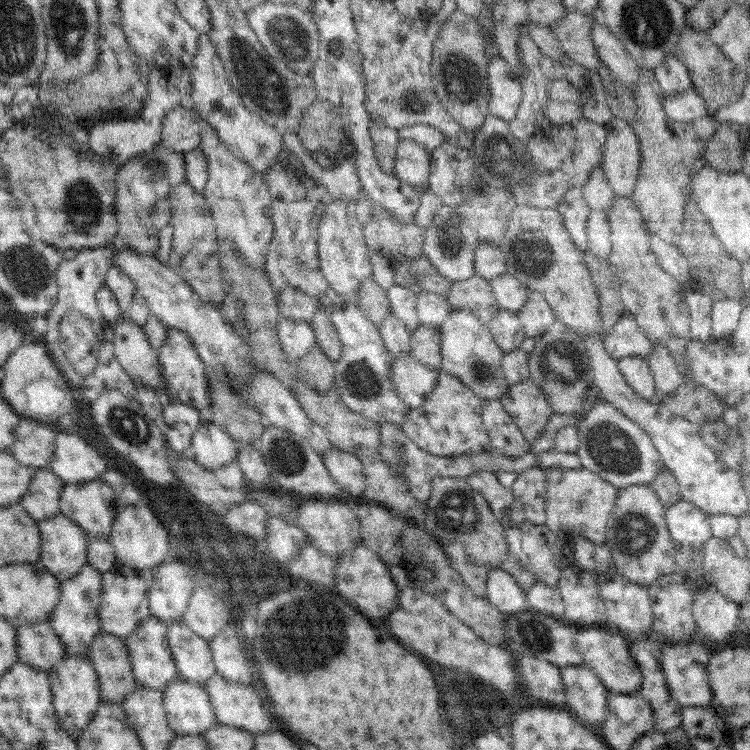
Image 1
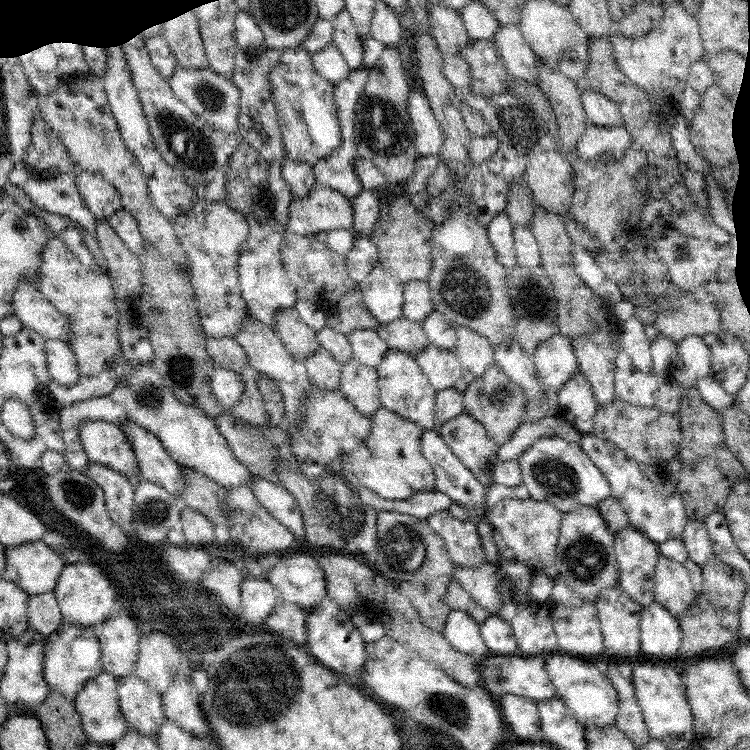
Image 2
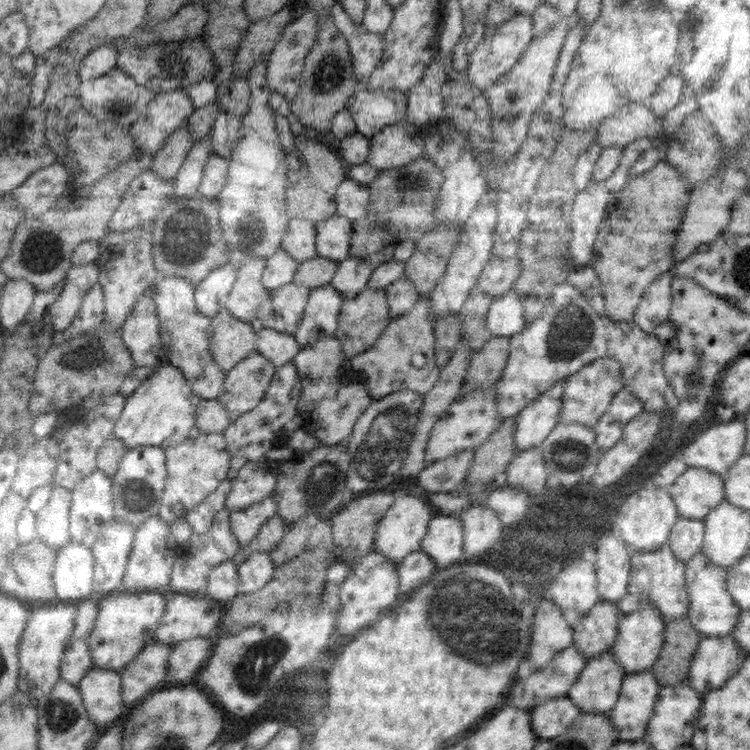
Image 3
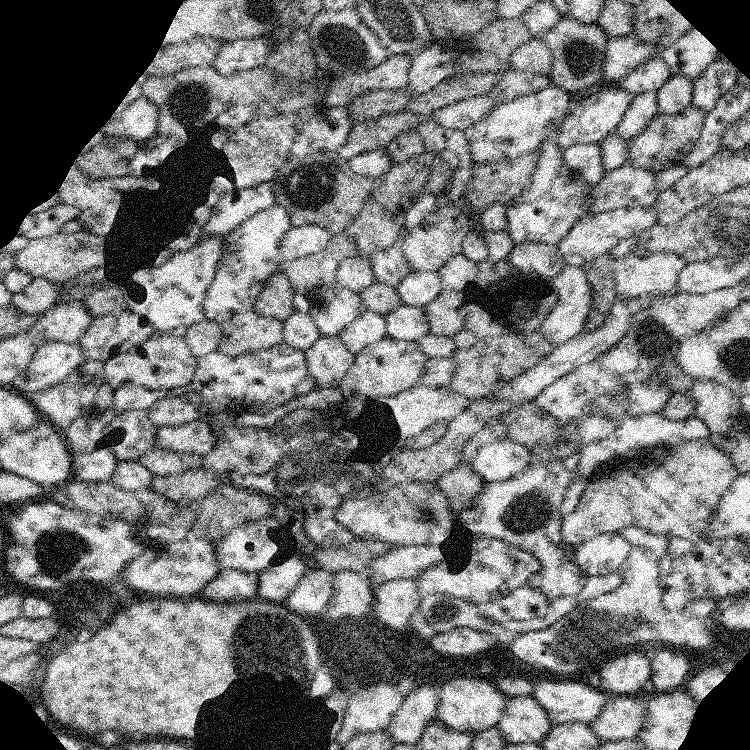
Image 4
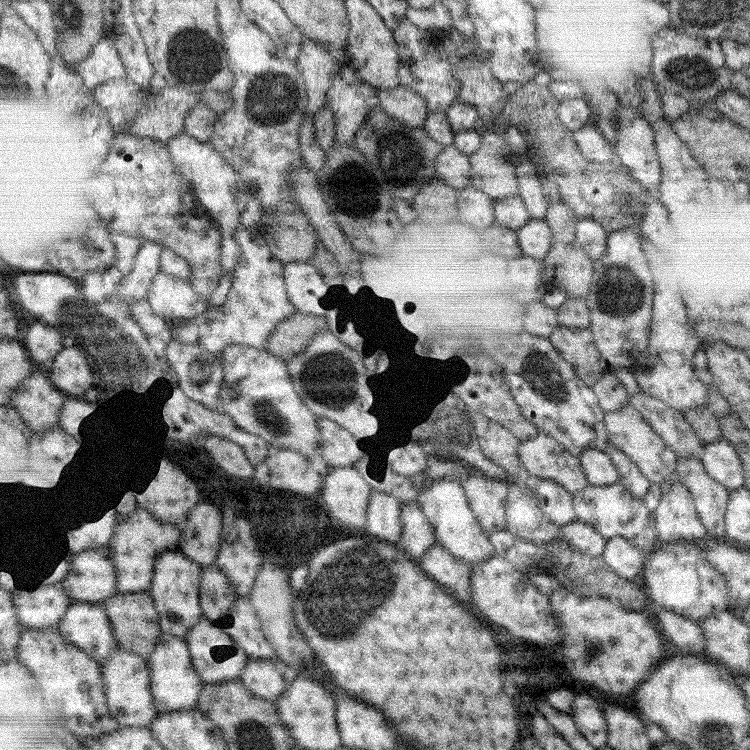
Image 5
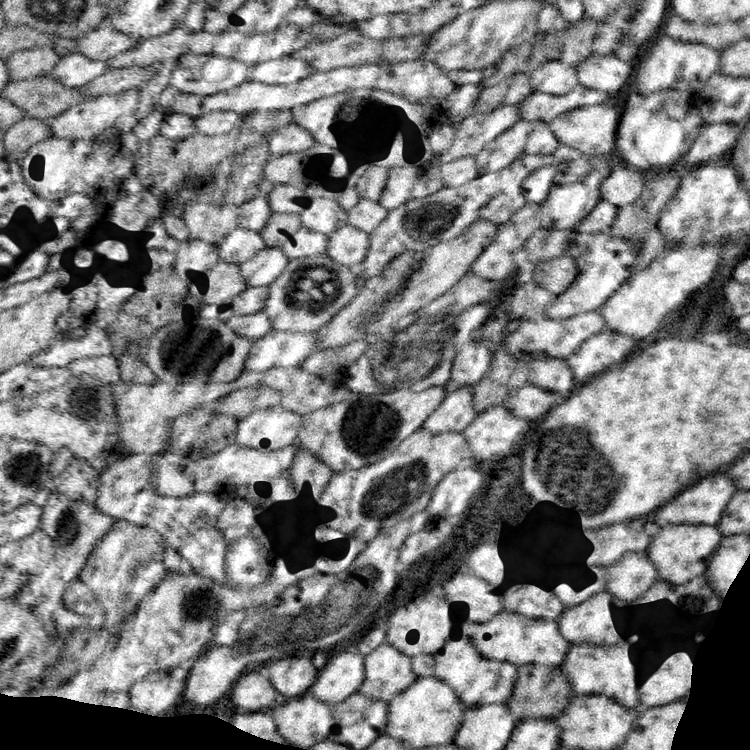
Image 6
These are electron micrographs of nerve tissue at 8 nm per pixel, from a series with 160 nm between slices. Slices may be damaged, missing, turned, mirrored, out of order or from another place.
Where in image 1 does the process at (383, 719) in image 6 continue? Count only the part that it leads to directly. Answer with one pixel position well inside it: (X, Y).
(42, 502)

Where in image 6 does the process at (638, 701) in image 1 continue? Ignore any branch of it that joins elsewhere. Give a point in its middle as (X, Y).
(747, 58)

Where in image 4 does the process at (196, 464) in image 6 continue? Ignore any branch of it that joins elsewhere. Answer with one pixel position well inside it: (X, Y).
(524, 511)

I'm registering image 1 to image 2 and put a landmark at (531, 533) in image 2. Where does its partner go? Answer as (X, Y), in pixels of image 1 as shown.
(584, 497)

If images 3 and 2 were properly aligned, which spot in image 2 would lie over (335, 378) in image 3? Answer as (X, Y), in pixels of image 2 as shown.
(385, 437)

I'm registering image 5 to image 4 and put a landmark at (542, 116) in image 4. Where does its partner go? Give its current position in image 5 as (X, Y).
(497, 2)

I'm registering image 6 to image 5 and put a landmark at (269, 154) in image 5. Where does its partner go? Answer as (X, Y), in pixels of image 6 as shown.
(137, 427)

